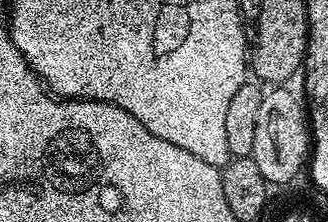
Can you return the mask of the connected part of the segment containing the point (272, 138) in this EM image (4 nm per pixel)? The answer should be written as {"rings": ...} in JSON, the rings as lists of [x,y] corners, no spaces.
{"rings":[[[277,85],[264,92],[260,110],[257,113],[256,139],[257,145],[253,153],[257,153],[255,161],[259,161],[263,173],[271,177],[271,185],[277,180],[286,179],[295,173],[295,169],[304,170],[311,151],[311,130],[307,105],[304,98],[285,85]]]}

